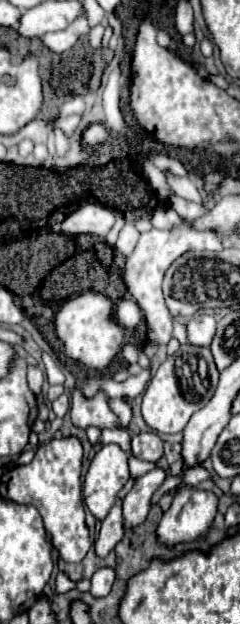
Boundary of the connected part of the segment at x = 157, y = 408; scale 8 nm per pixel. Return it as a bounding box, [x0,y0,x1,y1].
[141,346,219,434]

